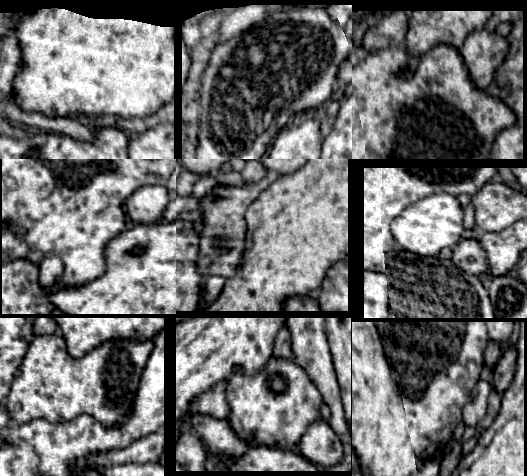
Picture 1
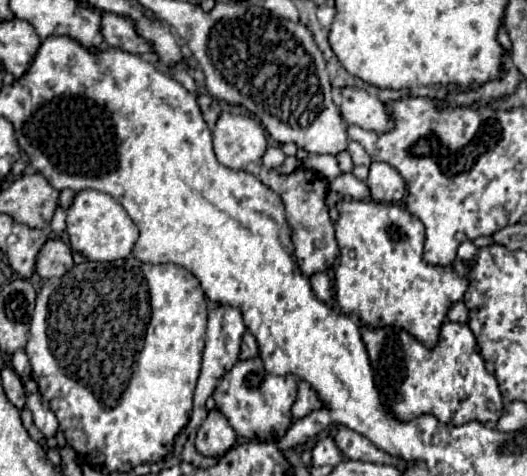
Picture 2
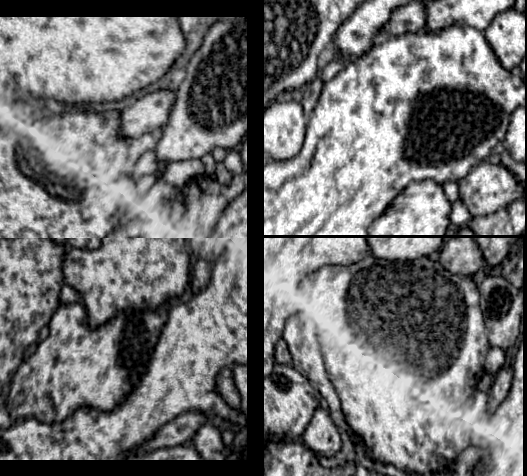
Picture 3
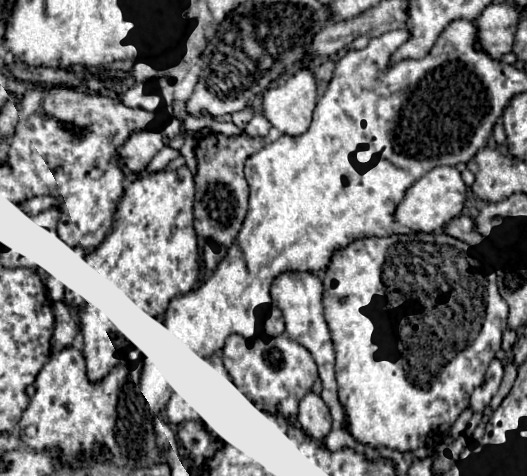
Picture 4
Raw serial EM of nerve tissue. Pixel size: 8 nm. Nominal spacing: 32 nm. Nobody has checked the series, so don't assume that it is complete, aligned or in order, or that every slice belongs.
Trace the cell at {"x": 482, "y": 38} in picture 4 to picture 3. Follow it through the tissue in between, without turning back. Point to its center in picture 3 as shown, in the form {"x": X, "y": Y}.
{"x": 511, "y": 37}

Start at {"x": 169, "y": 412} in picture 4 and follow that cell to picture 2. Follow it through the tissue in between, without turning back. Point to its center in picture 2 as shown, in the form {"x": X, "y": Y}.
{"x": 305, "y": 401}

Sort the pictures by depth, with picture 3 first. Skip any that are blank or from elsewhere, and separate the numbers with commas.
3, 2, 1, 4

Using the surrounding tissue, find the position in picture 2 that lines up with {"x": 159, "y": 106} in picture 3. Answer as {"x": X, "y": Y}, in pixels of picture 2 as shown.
{"x": 347, "y": 100}

